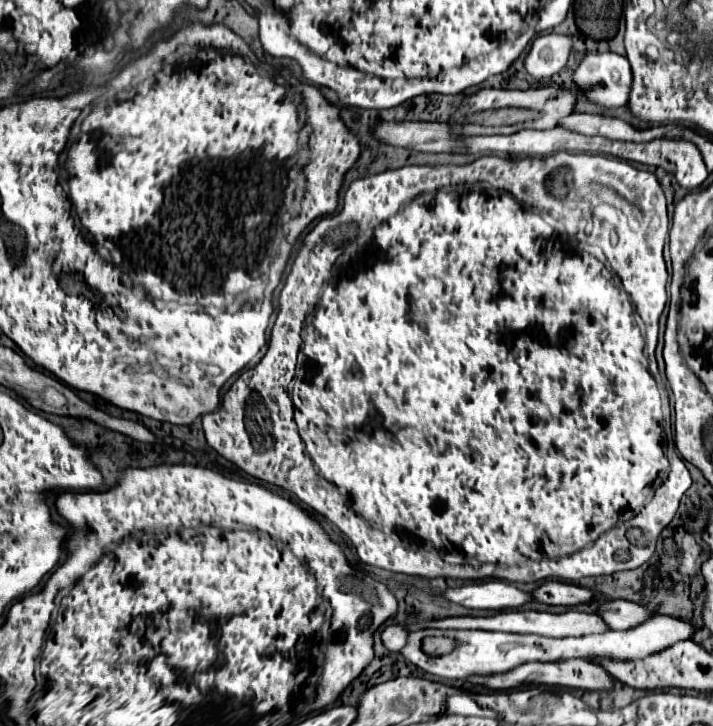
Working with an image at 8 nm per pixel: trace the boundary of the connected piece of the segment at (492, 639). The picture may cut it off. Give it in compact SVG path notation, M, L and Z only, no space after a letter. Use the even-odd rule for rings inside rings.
M653 614L645 622L629 628L629 630L607 630L605 634L587 634L581 638L547 638L537 634L507 634L507 632L487 632L487 630L419 630L411 632L407 638L405 648L401 650L401 656L415 664L417 668L435 674L439 678L447 680L459 680L469 674L503 674L509 672L513 666L539 660L539 662L551 662L561 658L593 658L593 656L609 656L619 660L635 660L645 658L653 652L663 650L665 646L673 646L679 640L691 638L693 628L677 618ZM425 636L447 636L453 638L459 646L443 656L427 656L421 650L421 640Z

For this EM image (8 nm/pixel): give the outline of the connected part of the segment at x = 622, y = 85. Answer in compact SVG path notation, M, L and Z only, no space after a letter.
M589 52L573 74L573 84L589 102L601 108L627 104L631 90L631 66L615 52Z

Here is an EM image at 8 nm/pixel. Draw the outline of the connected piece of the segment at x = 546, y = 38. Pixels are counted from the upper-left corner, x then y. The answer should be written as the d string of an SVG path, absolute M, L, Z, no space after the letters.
M543 34L537 36L531 44L529 54L525 56L525 70L533 78L549 78L557 74L569 58L571 36L561 34Z

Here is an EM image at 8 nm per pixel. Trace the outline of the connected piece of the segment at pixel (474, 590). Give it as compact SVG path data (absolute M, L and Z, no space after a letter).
M487 580L479 584L447 588L443 592L443 598L447 602L455 602L465 608L505 610L505 608L519 608L521 604L531 600L531 594L525 594L513 584L503 580Z

